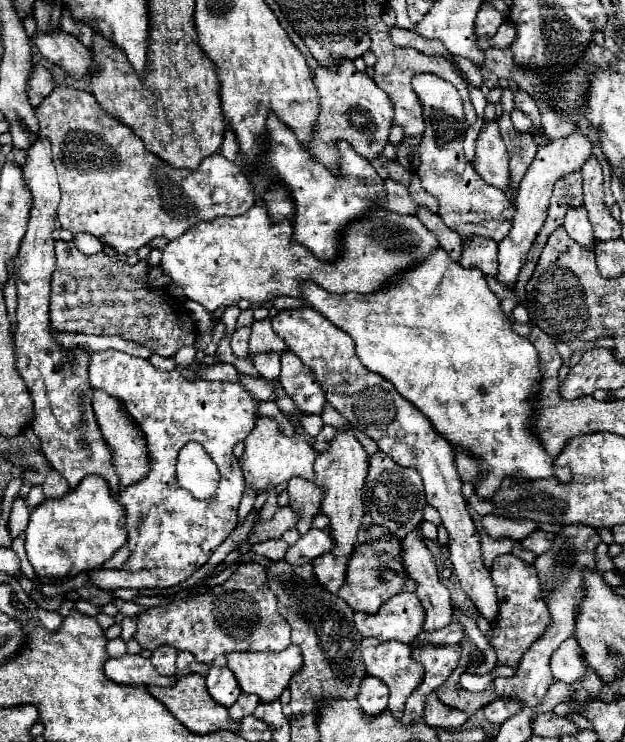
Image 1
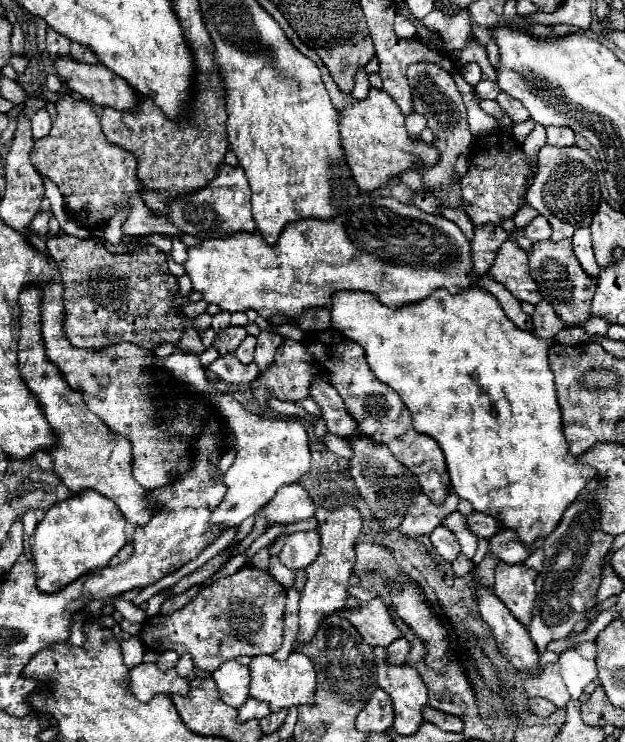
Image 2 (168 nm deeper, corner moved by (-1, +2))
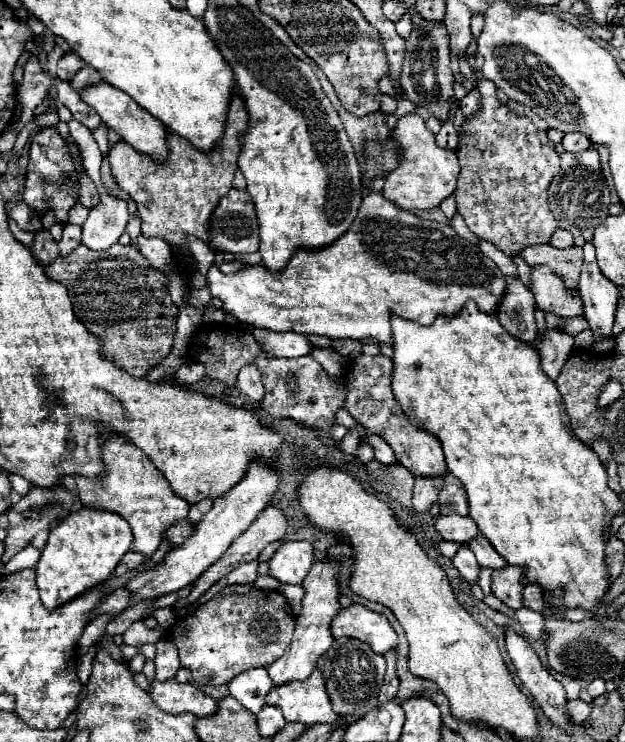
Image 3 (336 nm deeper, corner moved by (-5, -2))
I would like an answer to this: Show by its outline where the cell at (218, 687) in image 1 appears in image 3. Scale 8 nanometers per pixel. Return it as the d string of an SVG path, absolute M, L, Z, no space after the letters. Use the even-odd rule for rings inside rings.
M251 668L237 674L229 682L229 694L237 698L251 714L257 714L265 704L265 694L271 690L273 682L265 668Z

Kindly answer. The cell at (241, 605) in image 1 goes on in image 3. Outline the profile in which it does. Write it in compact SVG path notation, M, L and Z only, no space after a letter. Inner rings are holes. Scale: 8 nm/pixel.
M253 586L245 594L227 594L227 596L217 594L209 602L201 604L193 614L177 618L175 624L163 632L163 638L177 646L183 666L193 670L193 680L199 686L205 684L219 686L219 684L227 684L235 674L247 668L269 666L271 662L275 662L275 658L281 658L281 654L287 650L291 642L293 628L295 628L295 616L285 596L281 592L269 592Z

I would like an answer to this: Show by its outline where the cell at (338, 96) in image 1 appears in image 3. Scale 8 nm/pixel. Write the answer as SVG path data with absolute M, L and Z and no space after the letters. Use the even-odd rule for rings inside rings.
M405 114L397 120L397 126L391 130L397 146L397 166L387 174L383 196L389 202L395 202L403 210L429 210L437 208L443 198L455 192L459 164L457 154L443 150L435 144L435 134L425 128L425 120L419 114Z

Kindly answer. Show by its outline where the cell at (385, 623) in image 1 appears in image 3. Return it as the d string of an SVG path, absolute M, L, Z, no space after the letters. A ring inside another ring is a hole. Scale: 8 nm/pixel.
M361 604L341 608L331 624L331 632L335 638L351 636L367 642L375 654L385 654L397 646L397 634L389 620Z

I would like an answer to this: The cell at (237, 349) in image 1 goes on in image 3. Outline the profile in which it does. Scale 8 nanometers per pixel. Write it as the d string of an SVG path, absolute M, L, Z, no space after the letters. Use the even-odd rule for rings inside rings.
M251 362L251 364L245 364L239 372L239 378L237 378L237 388L247 394L249 398L253 400L259 400L263 396L263 384L261 384L261 372L259 368Z

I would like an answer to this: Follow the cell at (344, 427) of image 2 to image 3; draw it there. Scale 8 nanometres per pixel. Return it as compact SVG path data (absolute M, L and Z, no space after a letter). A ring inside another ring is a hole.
M365 432L365 442L367 442L369 446L373 446L373 450L375 450L375 458L377 458L379 462L383 462L383 464L397 462L397 460L395 460L395 454L393 454L393 450L391 450L391 446L387 446L387 442L381 440L379 436Z

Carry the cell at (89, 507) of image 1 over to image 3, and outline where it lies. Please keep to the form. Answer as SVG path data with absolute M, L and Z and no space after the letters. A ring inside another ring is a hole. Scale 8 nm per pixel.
M81 508L59 520L51 528L49 540L35 568L37 588L43 606L53 610L55 606L69 602L73 596L83 594L91 586L105 582L113 574L123 554L131 548L131 542L133 534L131 528L127 526L127 520L123 520L119 514L113 512Z

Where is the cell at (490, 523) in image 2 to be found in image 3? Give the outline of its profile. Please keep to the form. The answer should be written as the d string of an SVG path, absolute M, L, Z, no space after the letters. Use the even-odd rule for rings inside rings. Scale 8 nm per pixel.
M455 514L437 516L435 528L439 530L443 540L451 542L471 542L481 534L479 526L471 516L455 516Z

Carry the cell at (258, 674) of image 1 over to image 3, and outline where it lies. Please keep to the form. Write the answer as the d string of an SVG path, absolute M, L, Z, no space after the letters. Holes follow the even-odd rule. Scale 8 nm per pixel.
M315 668L307 680L293 680L273 686L265 702L277 706L287 722L303 722L305 726L317 722L335 722L337 714L331 708L325 692L321 672Z

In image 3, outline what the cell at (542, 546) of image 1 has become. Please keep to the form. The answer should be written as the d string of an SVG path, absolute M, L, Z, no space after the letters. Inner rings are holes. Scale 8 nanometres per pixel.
M485 536L475 538L471 542L471 548L473 548L473 554L477 556L477 562L481 566L489 566L489 568L505 568L507 566L505 558L495 552L495 548L491 546L491 542L487 542Z

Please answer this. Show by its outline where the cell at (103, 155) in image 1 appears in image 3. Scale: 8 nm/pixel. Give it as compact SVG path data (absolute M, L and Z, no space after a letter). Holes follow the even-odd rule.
M231 188L229 196L223 196L219 204L215 206L211 220L209 220L209 242L213 248L219 248L223 252L231 254L245 254L245 252L257 252L259 250L259 228L257 228L257 216L253 208L253 200L247 190Z

